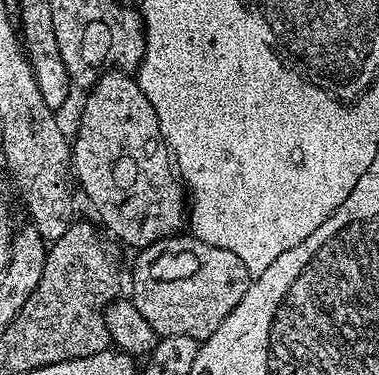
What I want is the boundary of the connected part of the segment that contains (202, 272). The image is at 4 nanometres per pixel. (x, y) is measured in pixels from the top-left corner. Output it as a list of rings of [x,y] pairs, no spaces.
[[[192,235],[182,236],[165,237],[137,250],[132,300],[136,311],[148,319],[159,338],[188,335],[201,343],[232,315],[236,303],[244,299],[252,278],[232,251],[212,247]]]

